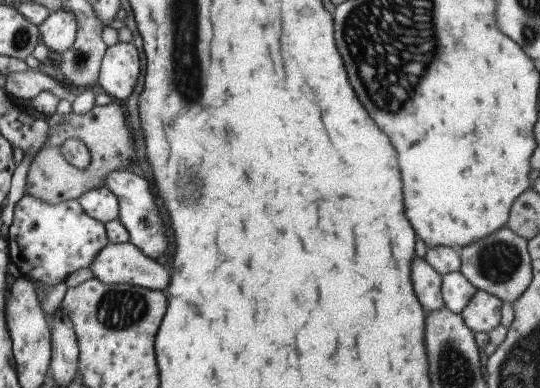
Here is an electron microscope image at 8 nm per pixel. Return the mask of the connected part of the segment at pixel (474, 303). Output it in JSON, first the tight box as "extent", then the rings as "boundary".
{"extent":[459,289,503,333],"boundary":[[[477,289],[469,298],[469,302],[465,304],[465,308],[461,310],[459,316],[463,324],[472,333],[488,333],[499,324],[501,304],[503,304],[503,301],[499,298]]]}

